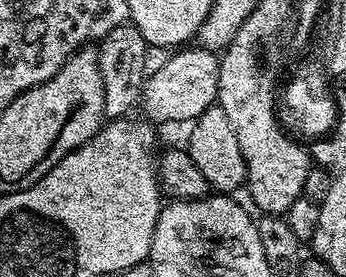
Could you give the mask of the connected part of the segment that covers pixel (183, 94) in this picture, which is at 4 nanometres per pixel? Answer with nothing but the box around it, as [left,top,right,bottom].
[143,48,219,123]

